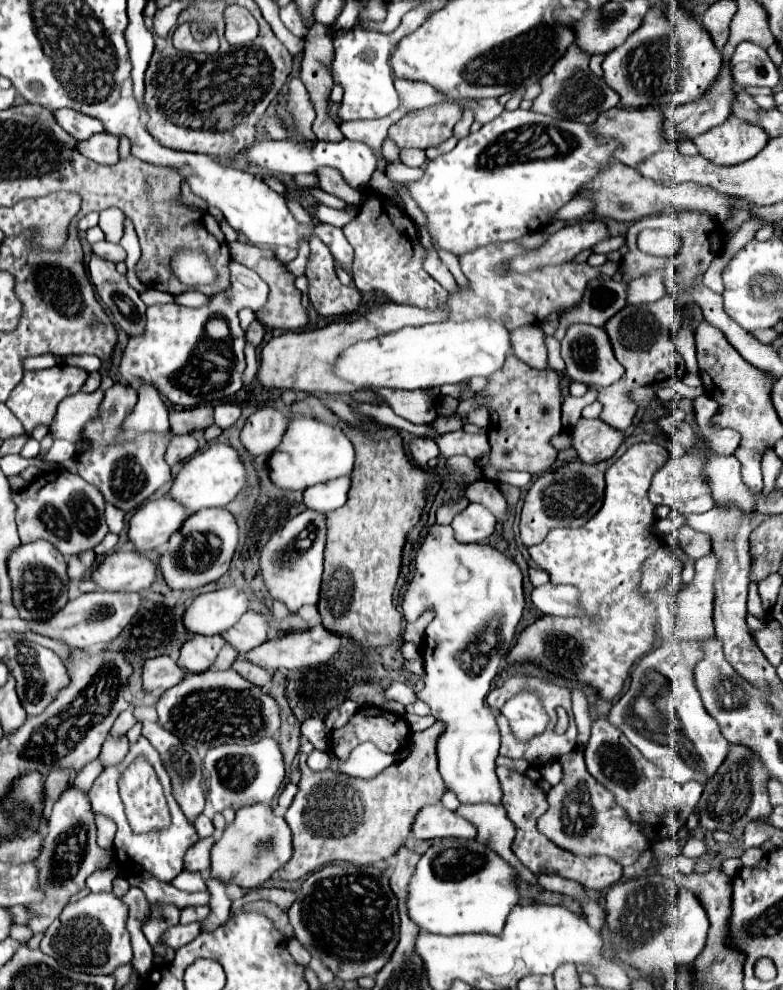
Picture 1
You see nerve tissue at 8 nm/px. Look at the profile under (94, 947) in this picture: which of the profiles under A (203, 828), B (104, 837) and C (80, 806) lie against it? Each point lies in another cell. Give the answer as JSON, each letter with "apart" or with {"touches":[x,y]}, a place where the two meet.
{"A":"apart","B":"apart","C":{"touches":[56,917]}}

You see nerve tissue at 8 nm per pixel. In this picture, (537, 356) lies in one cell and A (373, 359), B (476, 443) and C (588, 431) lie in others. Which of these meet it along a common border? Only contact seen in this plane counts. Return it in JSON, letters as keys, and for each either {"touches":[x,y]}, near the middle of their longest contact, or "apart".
{"A":{"touches":[510,342]},"B":"apart","C":"apart"}

